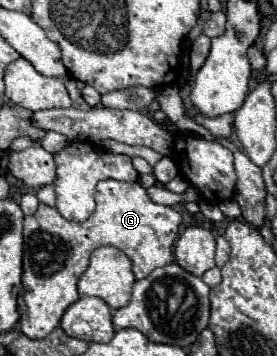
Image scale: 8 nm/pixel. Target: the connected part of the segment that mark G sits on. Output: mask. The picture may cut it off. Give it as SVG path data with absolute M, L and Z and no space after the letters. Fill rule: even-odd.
M103 180L97 184L97 208L93 216L85 222L71 222L65 220L55 208L49 208L45 204L39 204L39 210L33 216L25 218L25 246L23 246L23 294L17 300L19 308L19 328L27 338L45 338L51 330L55 330L61 322L63 312L79 300L77 292L77 282L79 276L85 272L89 264L89 256L95 248L99 246L115 246L123 250L131 262L133 262L133 274L137 280L147 278L155 268L167 266L173 262L173 242L177 238L179 226L181 226L181 212L177 212L173 206L161 206L155 204L149 196L147 190L139 182L119 182L119 180Z

